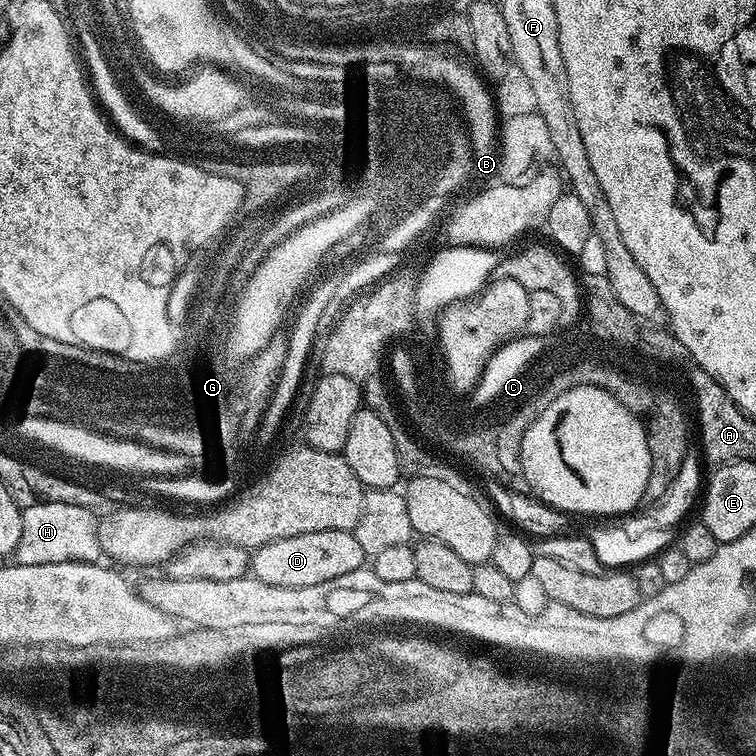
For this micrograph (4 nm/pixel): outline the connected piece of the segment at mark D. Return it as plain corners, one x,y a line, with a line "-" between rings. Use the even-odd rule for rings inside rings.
318,530
314,534
298,534
294,538
282,538
255,549
250,556
250,572
257,580
270,582
270,586
318,586
318,582
330,582
332,578
342,578
352,570
365,567
366,555
358,544
355,531

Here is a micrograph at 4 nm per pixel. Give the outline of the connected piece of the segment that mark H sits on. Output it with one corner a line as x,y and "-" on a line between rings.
38,500
21,511
22,535
14,553
22,565
50,565
56,562
78,561
81,564
99,563
103,552
98,542
99,528
95,513
86,507

